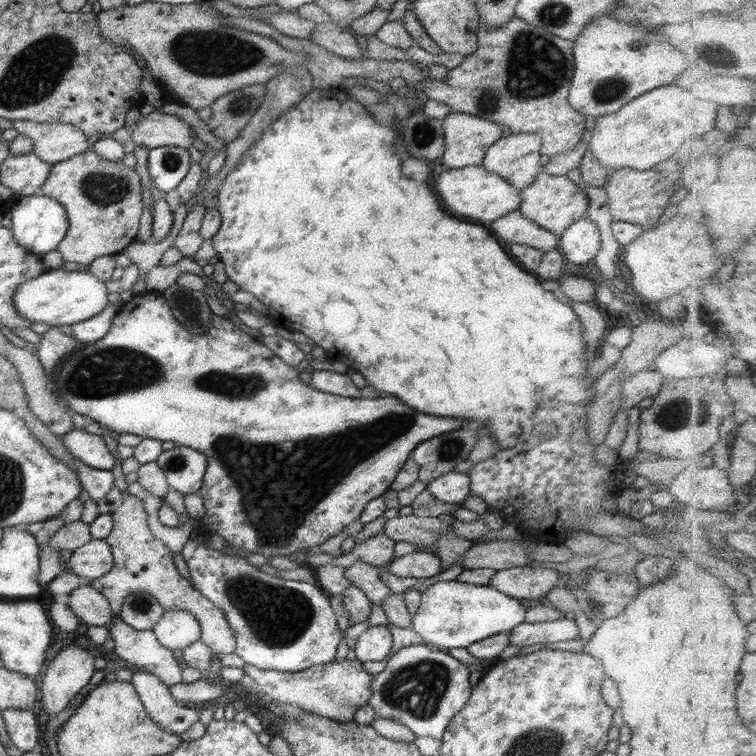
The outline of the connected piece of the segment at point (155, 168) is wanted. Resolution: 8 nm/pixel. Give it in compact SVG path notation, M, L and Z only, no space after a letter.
M175 146L151 149L146 161L152 186L165 193L181 182L190 167L189 154Z

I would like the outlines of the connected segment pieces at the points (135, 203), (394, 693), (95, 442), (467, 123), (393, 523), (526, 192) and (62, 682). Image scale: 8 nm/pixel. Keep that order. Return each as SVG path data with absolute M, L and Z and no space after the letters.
M90 150L71 156L51 165L48 177L35 195L49 196L65 209L67 232L55 248L63 262L87 265L96 258L121 253L135 240L143 212L141 184L135 170L121 162L103 160Z
M423 643L405 646L386 660L382 671L371 676L371 684L369 684L371 694L367 703L373 708L375 718L389 718L403 724L417 738L429 736L429 738L439 740L449 720L463 708L463 704L471 694L472 687L467 679L469 673L470 669L466 665L459 663L447 653L443 653L442 650Z
M73 428L65 432L60 440L75 459L85 463L89 468L110 470L113 466L114 457L99 435Z
M449 112L441 126L444 152L440 157L446 169L480 166L487 148L506 135L499 124L465 113Z
M398 515L387 519L381 532L394 544L407 542L418 548L433 545L439 533L449 529L451 527L441 524L437 518Z
M540 170L535 180L519 191L519 197L521 202L519 202L518 211L521 215L553 233L557 238L561 238L563 231L571 223L583 217L587 210L587 197L577 187L573 175L550 175Z
M71 642L66 644L46 667L41 679L38 705L42 705L43 710L51 718L69 704L69 700L89 682L89 678L95 671L94 657L90 653L79 646L71 644Z

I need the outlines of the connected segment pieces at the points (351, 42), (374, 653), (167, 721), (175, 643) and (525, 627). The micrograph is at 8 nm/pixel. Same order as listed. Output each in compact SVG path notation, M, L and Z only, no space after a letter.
M335 22L316 24L309 40L341 58L351 58L350 60L355 61L367 58L351 32L336 26Z
M387 627L367 628L356 640L354 653L357 661L379 662L384 660L391 648L391 632Z
M143 671L131 672L131 686L138 694L145 711L153 722L171 734L179 735L199 718L198 707L175 702L155 675Z
M169 609L163 611L152 632L161 646L170 651L183 650L200 638L200 625L189 612Z
M563 614L558 620L529 624L523 622L515 626L507 636L507 644L531 646L531 644L551 644L578 638L578 629L572 616Z

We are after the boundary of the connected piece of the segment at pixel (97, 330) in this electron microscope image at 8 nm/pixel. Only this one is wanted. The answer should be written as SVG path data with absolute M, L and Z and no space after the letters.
M108 302L99 314L95 314L95 316L87 320L69 325L72 332L71 336L82 346L103 338L103 335L109 331L113 317L119 310L120 306Z

